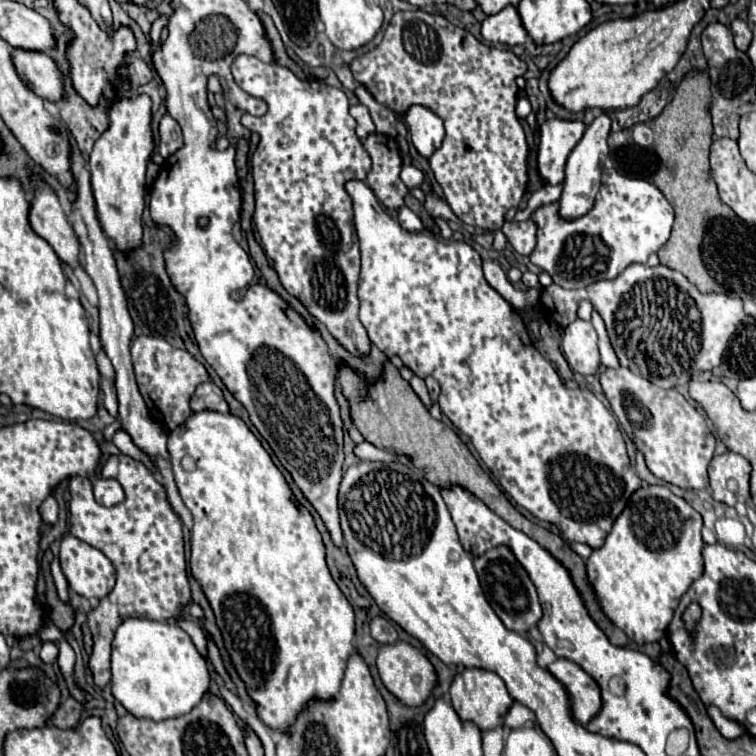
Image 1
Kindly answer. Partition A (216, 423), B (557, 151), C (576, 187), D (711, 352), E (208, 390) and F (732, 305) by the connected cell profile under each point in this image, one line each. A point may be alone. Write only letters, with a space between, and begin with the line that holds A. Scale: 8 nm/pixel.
A
B
C
D F
E

